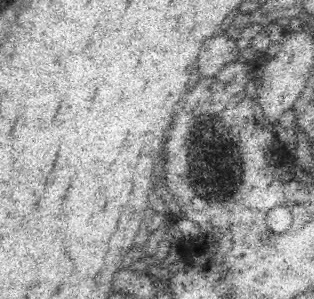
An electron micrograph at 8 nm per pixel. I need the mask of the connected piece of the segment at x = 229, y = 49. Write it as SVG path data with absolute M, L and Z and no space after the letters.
M214 36L202 45L197 60L197 72L200 77L214 76L229 62L241 59L236 41L226 36Z

